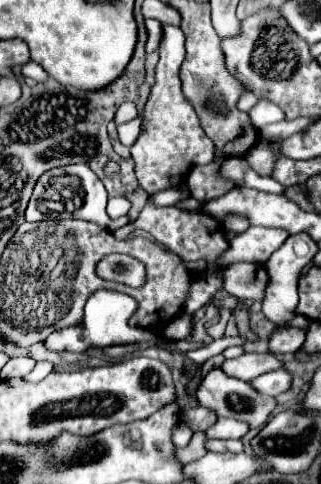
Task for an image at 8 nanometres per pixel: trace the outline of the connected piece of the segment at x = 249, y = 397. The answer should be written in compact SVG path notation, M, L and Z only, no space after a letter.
M213 368L213 370L207 372L207 376L197 384L197 388L195 388L195 392L193 392L193 398L195 398L201 406L217 412L217 416L227 416L227 418L235 418L235 420L249 422L251 428L257 428L257 426L265 424L267 418L271 416L271 412L275 410L275 398L255 394L255 390L251 390L247 382L235 380L235 378L227 376L227 374L225 374L223 370L219 370L219 368Z

